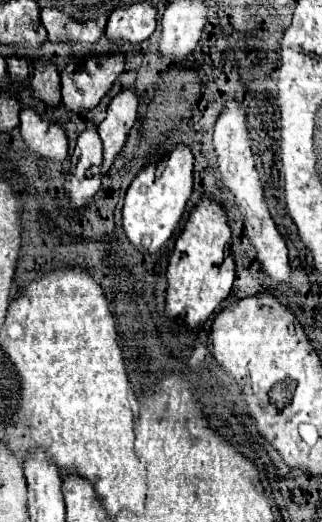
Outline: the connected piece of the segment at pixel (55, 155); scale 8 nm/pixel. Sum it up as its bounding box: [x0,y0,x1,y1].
[20,108,68,162]

